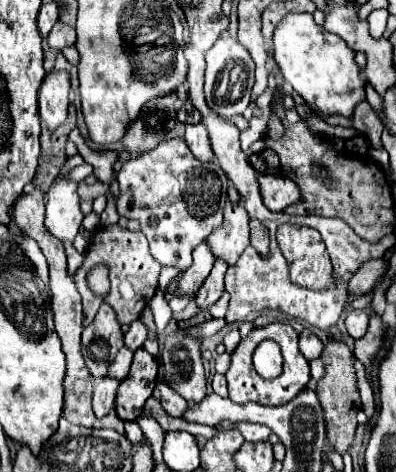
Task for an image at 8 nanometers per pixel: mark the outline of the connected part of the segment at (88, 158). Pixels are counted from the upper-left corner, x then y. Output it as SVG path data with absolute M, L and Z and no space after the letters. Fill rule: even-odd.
M74 129L74 131L68 135L68 141L74 141L76 147L78 147L78 153L84 157L84 161L94 167L96 179L111 184L111 181L115 177L109 177L109 175L116 175L114 169L112 169L112 165L114 165L114 161L118 159L118 153L116 153L116 151L94 151L94 149L90 149L78 129Z

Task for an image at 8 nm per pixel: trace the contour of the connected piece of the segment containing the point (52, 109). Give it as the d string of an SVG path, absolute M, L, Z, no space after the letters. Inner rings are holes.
M54 69L44 77L44 83L38 91L38 111L50 131L54 131L66 119L68 93L70 93L68 71Z

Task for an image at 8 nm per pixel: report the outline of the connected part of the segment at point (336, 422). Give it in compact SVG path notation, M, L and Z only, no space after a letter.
M340 339L328 341L324 345L322 355L320 355L320 359L324 361L324 377L318 379L318 385L316 385L316 395L318 395L322 411L324 411L327 439L334 446L334 450L341 455L347 452L354 441L358 425L356 411L360 409L352 357L354 355L352 355L352 351L348 349L348 345L344 341L340 341Z

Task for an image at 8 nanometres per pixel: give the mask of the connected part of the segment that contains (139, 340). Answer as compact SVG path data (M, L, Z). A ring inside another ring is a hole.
M138 319L130 325L130 331L124 335L124 347L128 347L130 351L136 351L144 345L146 339L148 339L148 327Z

